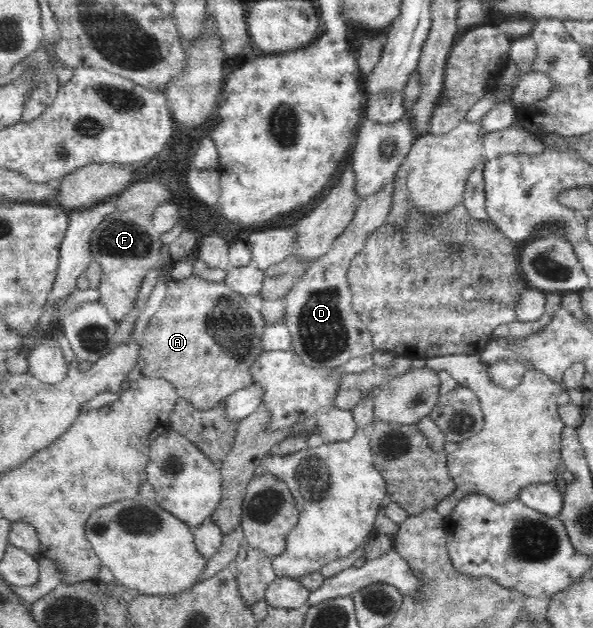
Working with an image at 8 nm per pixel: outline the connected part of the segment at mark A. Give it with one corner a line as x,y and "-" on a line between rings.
190,275
184,280
168,280
168,288
166,288
166,298
160,308
152,315
148,321
147,327
144,329
141,338
141,347
139,348
137,363
140,365
140,370
143,376
148,378
164,378
174,385
179,398
183,398
192,404
196,410
210,410
216,408
220,402
225,400
229,394
252,386
253,378
249,368
252,363
262,354
262,333
265,328
265,320
259,309
259,304
254,300
249,299
237,292
234,292
225,281
212,282
204,280
199,276

